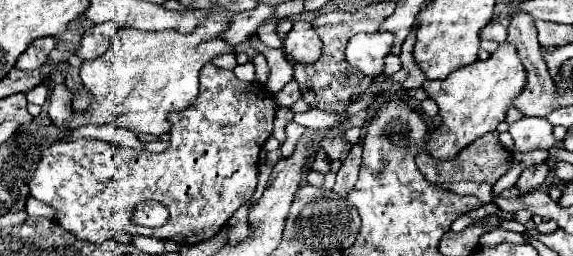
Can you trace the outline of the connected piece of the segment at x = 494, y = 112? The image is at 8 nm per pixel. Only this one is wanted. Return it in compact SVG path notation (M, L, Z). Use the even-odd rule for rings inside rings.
M502 42L488 60L478 60L476 64L454 70L446 80L426 80L422 88L428 98L438 104L442 122L430 134L430 140L424 144L424 152L440 160L452 160L476 138L498 128L498 124L506 116L506 110L512 106L512 98L522 92L524 84L526 70L516 48L510 42Z

